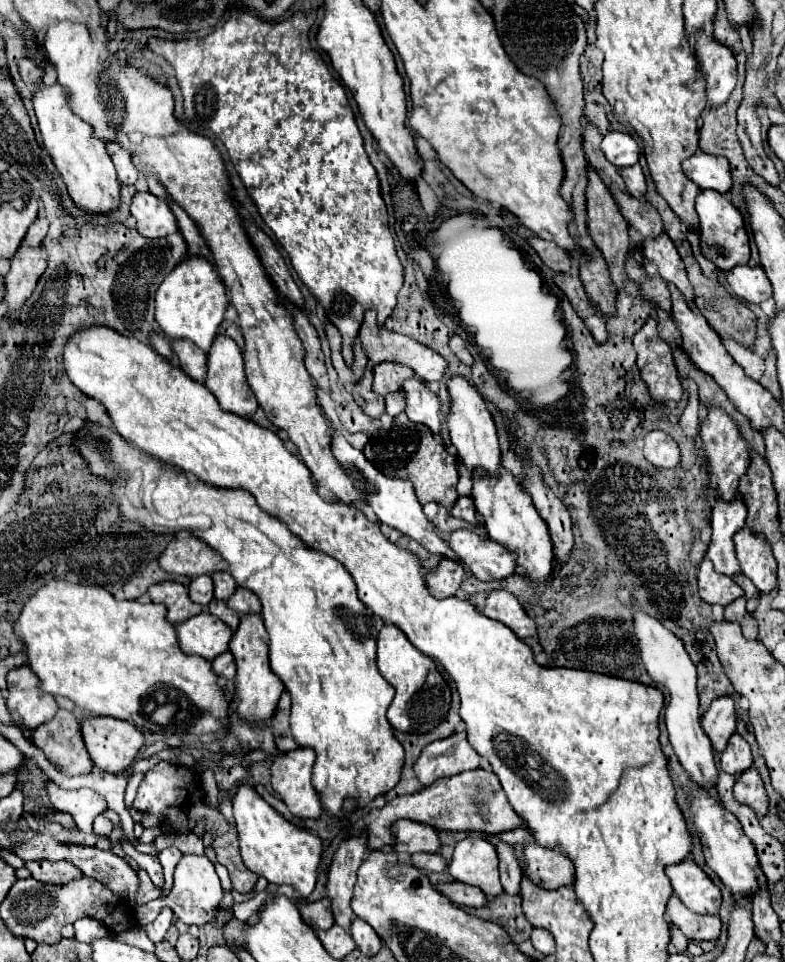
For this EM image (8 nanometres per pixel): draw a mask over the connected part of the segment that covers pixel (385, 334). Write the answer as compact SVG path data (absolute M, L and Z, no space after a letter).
M367 311L365 313L365 319L363 319L363 325L359 329L359 341L361 341L361 347L365 349L367 357L373 361L373 363L383 363L383 361L393 361L393 363L403 363L407 367L411 367L423 381L439 381L445 371L447 371L447 361L437 355L433 349L417 343L415 339L411 337L405 337L405 335L399 335L399 333L393 333L393 331L387 331L385 327L379 327L375 323L375 311Z

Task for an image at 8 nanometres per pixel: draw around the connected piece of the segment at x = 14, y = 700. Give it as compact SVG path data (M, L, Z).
M27 665L13 669L7 675L7 689L7 711L17 713L21 723L31 731L49 721L59 709L53 695L39 689L39 681Z

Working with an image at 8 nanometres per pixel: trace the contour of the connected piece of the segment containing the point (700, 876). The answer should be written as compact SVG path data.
M685 857L681 863L665 867L667 877L671 879L673 893L695 913L717 915L721 905L721 891L713 881L701 871L701 867Z

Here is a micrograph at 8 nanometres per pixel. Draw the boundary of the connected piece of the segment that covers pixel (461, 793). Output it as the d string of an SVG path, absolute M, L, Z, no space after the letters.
M473 769L453 777L443 777L435 781L435 785L421 789L415 795L397 797L389 801L383 809L373 809L369 811L369 815L357 819L353 823L353 831L355 833L367 831L369 849L381 849L383 845L393 845L391 823L397 819L429 823L437 829L447 829L447 831L481 831L481 833L495 833L495 835L525 827L525 821L521 821L517 813L513 813L511 805L507 803L501 783L497 781L497 775L493 771L483 771L483 769Z

